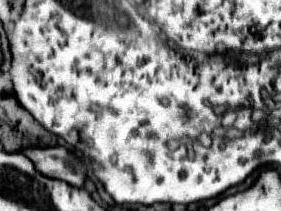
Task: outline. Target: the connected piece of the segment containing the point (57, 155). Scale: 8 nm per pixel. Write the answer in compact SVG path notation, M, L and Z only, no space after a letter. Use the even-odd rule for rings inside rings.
M33 147L23 151L29 161L33 161L35 169L51 179L61 179L69 185L83 187L85 167L83 163L63 147Z

